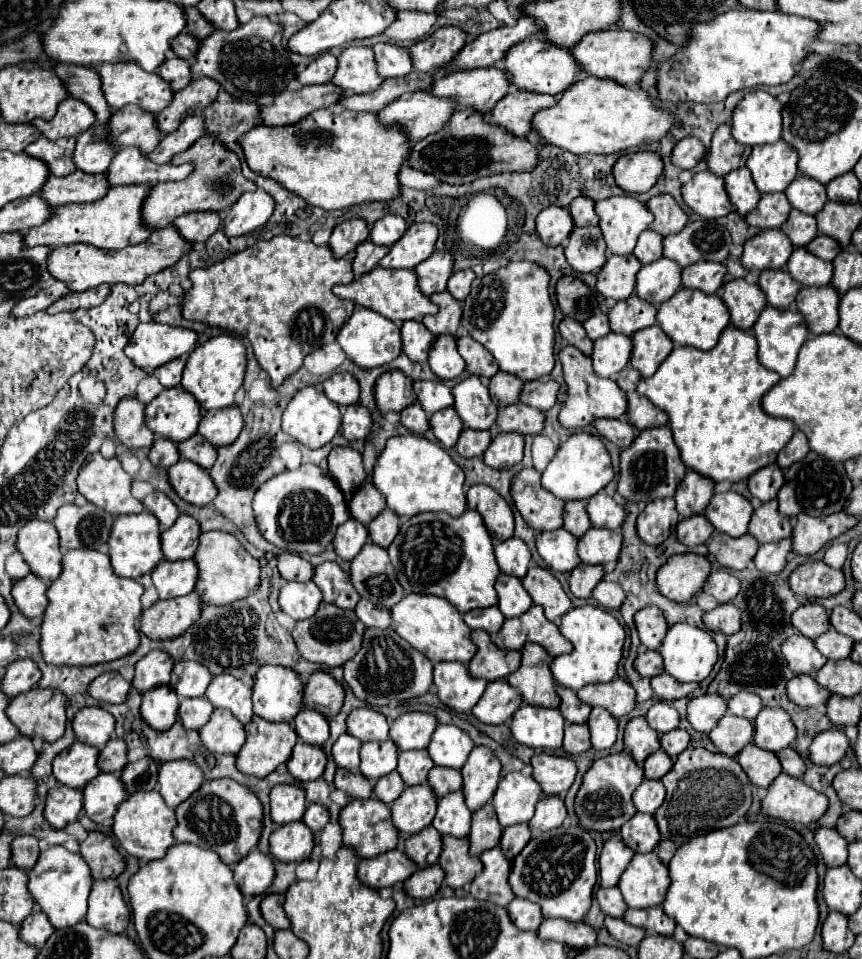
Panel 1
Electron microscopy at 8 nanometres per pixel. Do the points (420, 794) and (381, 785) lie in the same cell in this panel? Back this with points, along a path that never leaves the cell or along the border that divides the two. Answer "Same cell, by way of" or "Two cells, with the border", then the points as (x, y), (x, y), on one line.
Two cells, with the border (391, 805), (398, 797), (400, 797), (402, 791), (404, 791), (405, 789), (405, 786)

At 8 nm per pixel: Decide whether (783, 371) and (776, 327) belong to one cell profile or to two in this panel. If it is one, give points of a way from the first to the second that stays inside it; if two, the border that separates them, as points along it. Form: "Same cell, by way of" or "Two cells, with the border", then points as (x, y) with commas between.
Same cell, by way of (790, 357)

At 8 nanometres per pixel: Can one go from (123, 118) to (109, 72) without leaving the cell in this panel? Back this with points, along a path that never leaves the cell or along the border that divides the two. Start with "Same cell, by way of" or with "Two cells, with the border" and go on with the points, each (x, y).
Two cells, with the border (113, 112), (123, 109), (126, 105), (136, 104), (146, 111), (157, 114)

